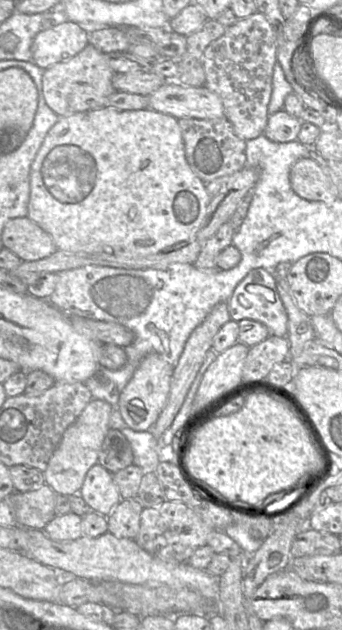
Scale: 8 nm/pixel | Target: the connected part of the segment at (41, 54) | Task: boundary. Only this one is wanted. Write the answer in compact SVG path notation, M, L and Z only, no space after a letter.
M65 21L41 30L34 38L31 52L32 63L47 69L69 60L89 44L88 32L77 23Z

